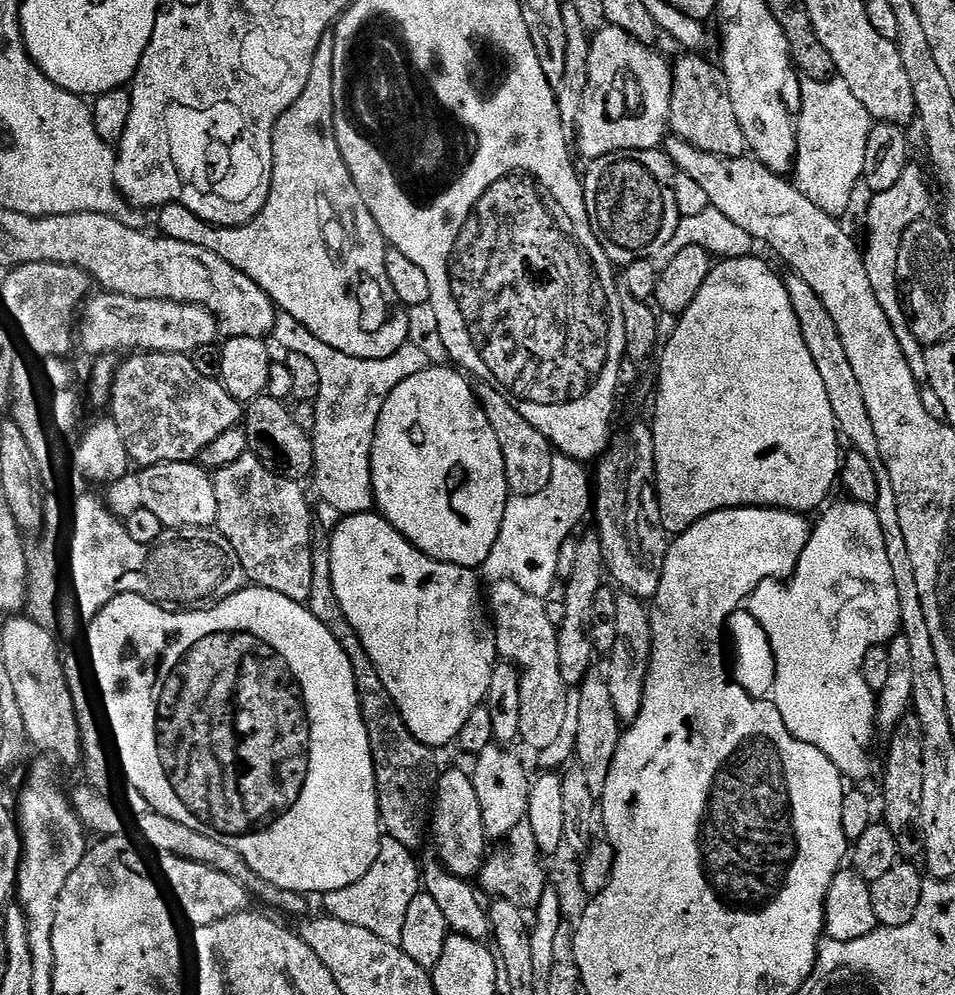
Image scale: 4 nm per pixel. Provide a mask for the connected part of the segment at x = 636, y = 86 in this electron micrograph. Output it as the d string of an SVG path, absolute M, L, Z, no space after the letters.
M604 26L600 33L591 37L592 53L589 60L589 86L585 92L584 104L580 108L578 124L580 124L580 150L588 156L589 161L597 160L600 156L614 154L615 152L641 152L651 148L659 149L665 143L670 132L670 121L672 119L672 70L673 65L668 64L664 56L659 56L655 47L643 44L635 40L626 30L620 30L611 26Z

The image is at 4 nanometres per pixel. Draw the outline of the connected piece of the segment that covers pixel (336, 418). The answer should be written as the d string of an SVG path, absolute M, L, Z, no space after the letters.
M291 318L277 321L274 340L292 352L301 352L320 375L320 398L315 401L320 414L314 433L314 481L320 491L319 499L334 506L341 517L373 511L376 494L372 485L372 447L382 406L398 382L429 367L427 354L409 342L385 360L354 358L320 340L309 328L301 328Z

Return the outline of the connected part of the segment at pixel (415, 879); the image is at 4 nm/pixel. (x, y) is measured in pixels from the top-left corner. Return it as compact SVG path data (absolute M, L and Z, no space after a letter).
M385 835L380 841L380 853L374 866L370 866L370 870L366 870L358 882L342 886L342 890L334 890L323 897L328 907L325 908L327 915L350 922L350 926L362 926L362 930L370 930L391 944L400 944L410 902L422 891L422 868L412 856L415 856L413 849Z

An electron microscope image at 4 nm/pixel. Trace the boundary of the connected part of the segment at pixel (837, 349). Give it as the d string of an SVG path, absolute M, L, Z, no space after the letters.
M789 275L786 283L794 312L798 314L802 336L814 358L814 364L818 366L818 374L822 374L822 384L826 386L830 410L836 419L839 435L845 436L852 443L851 447L861 452L866 459L879 461L878 434L874 434L874 422L870 422L870 410L866 410L862 385L854 375L854 366L850 366L850 358L846 358L846 346L842 346L842 338L838 334L838 326L834 326L834 318L830 318L830 310L822 306L822 298L818 298L818 294L814 294L814 290L810 290L808 283L800 276Z

